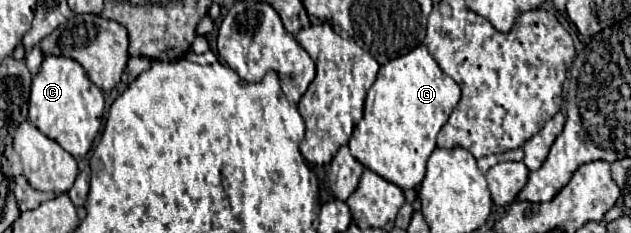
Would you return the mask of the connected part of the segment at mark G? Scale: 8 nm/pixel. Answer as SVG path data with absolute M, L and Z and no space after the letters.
M420 44L418 48L410 50L408 54L398 56L398 58L386 62L384 66L380 66L378 78L376 78L376 82L372 84L372 88L368 90L368 96L366 96L364 118L352 132L352 138L350 138L350 144L348 144L350 152L354 154L354 158L360 164L370 168L378 176L386 178L388 182L400 186L402 190L416 188L426 174L428 156L436 148L436 134L446 124L450 112L456 108L458 102L460 102L458 82L454 82L450 76L446 76L442 72L442 68L438 66L438 62L428 52L428 48Z

